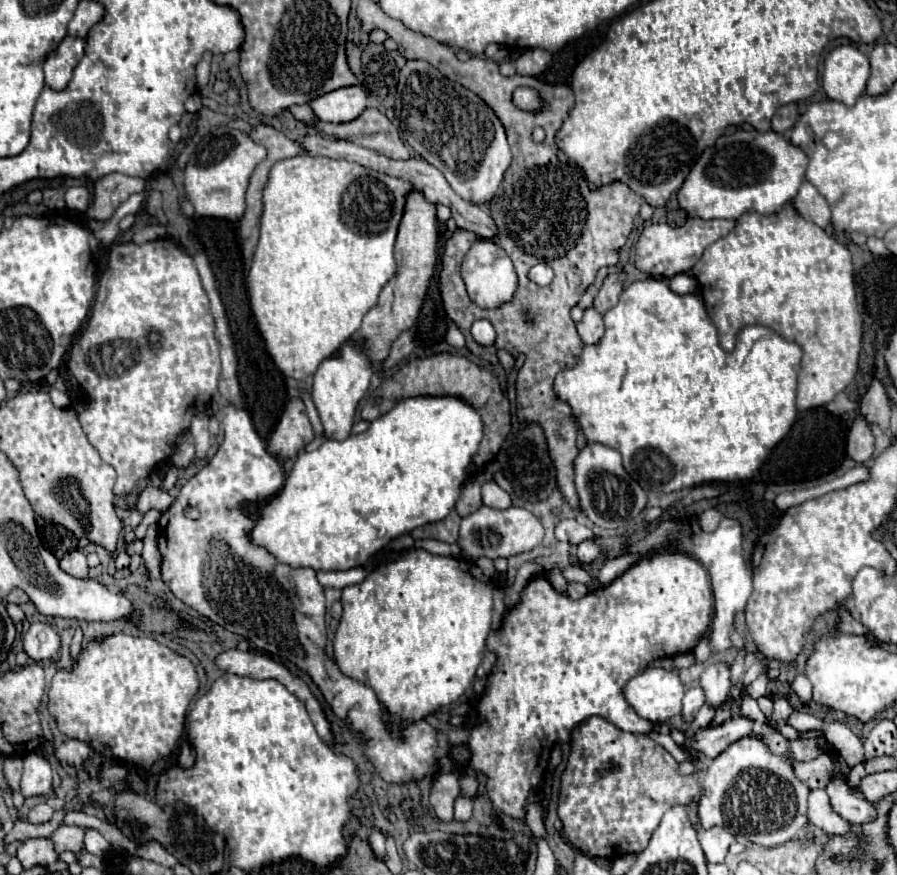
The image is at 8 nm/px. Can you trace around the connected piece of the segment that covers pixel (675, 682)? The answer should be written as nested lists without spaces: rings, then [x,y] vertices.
[[[650,667],[632,677],[622,693],[628,705],[648,721],[668,721],[682,711],[684,685],[674,671]]]

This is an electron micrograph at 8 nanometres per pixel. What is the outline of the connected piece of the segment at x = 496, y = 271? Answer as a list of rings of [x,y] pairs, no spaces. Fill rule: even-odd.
[[[480,237],[474,239],[472,247],[464,255],[464,261],[462,261],[462,279],[466,283],[468,297],[478,307],[484,307],[484,309],[496,309],[496,307],[512,301],[514,291],[518,287],[518,277],[516,277],[516,271],[514,271],[514,263],[506,255],[506,251],[502,247],[498,247],[496,243],[484,241]]]

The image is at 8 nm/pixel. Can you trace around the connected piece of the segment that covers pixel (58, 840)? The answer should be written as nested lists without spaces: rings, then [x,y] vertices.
[[[60,825],[50,835],[50,841],[54,841],[54,849],[58,849],[58,853],[62,853],[62,851],[80,851],[84,847],[84,829],[82,827]]]

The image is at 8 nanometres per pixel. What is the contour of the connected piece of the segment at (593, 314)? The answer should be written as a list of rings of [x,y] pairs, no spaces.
[[[588,307],[584,311],[582,321],[576,323],[576,329],[578,329],[584,343],[598,343],[602,339],[602,335],[604,335],[602,315],[594,307]]]

